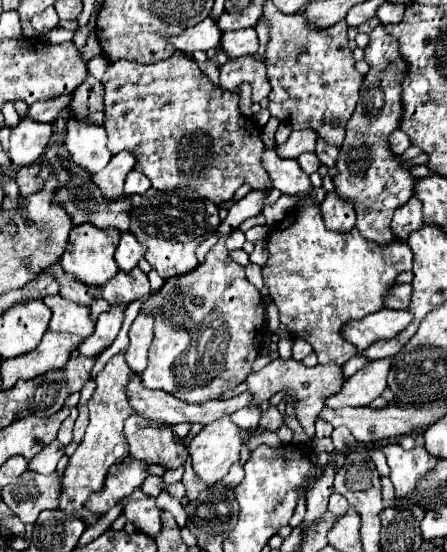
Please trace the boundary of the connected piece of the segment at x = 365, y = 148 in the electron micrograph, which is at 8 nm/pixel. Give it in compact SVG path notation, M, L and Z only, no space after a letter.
M382 23L370 33L366 61L370 65L370 71L364 77L356 111L346 123L346 139L336 161L338 173L332 177L332 181L336 193L354 205L358 231L370 241L392 243L398 239L390 229L392 215L412 197L418 177L412 175L414 165L408 165L408 161L400 159L388 143L388 135L398 129L402 121L400 85L402 77L406 77L408 65L398 53L398 41L394 41L390 33L386 33L386 27Z

